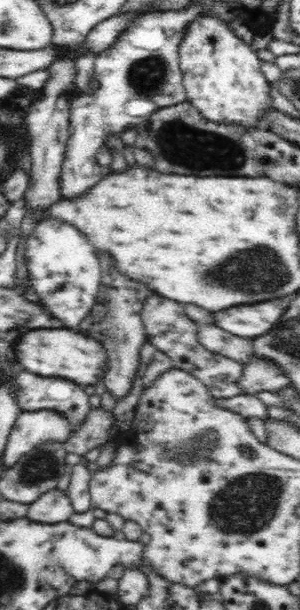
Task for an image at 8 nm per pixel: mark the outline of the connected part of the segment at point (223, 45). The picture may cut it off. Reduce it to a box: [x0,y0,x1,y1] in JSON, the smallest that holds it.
[179,16,272,128]

